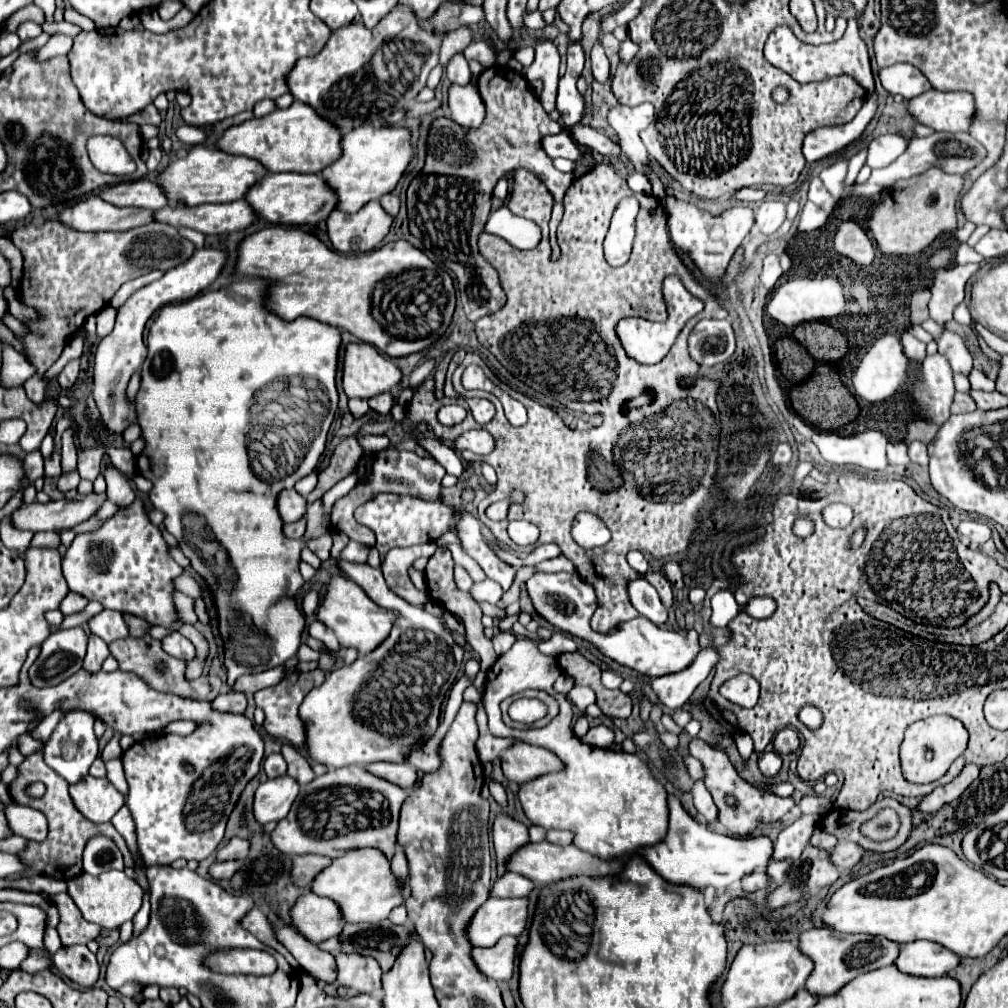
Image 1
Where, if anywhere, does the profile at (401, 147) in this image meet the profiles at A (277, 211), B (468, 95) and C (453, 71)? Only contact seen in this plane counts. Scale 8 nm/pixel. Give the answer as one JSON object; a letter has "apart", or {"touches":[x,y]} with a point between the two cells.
{"A":{"touches":[331,188]},"B":"apart","C":"apart"}

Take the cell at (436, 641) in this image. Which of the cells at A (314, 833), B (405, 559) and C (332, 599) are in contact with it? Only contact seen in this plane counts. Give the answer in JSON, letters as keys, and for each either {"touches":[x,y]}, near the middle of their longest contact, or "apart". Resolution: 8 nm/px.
{"A":{"touches":[347,765]},"B":{"touches":[395,592]},"C":{"touches":[375,604]}}

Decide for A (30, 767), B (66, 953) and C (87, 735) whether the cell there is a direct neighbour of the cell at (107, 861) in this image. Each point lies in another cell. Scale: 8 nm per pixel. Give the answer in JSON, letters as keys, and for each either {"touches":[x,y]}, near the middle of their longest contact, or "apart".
{"A":{"touches":[109,838]},"B":"apart","C":"apart"}

